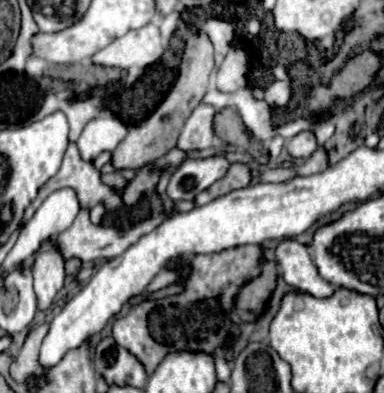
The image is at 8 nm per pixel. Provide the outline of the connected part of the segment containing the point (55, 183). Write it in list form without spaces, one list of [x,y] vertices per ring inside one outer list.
[[[76,143],[68,145],[68,151],[64,155],[64,163],[58,171],[58,175],[54,175],[40,191],[38,197],[30,203],[30,207],[24,213],[22,223],[28,223],[30,217],[34,215],[34,211],[38,209],[38,205],[52,193],[58,189],[70,187],[76,191],[78,199],[80,199],[80,207],[84,209],[92,209],[94,205],[102,203],[106,207],[106,211],[116,211],[116,209],[124,209],[124,201],[122,197],[108,185],[104,185],[100,181],[100,173],[94,169],[92,163],[82,161]]]

